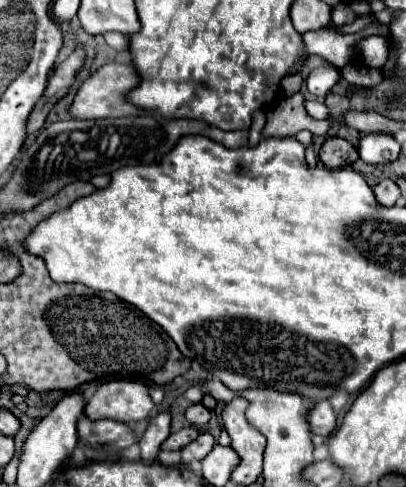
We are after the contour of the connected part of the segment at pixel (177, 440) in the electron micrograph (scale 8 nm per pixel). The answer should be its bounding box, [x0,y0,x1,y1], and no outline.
[162,426,198,450]

